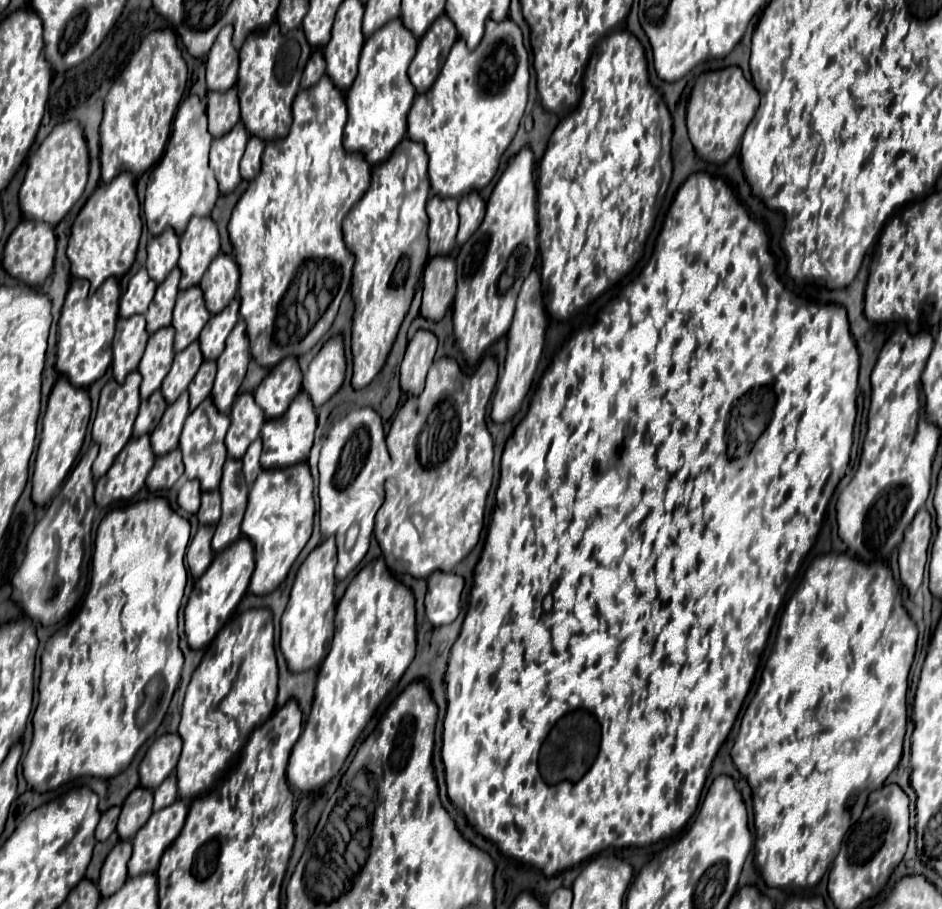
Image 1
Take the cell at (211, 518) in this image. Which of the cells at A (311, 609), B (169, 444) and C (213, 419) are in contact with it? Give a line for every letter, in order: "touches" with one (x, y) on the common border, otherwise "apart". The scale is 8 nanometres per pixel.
A: apart
B: apart
C: touches (210, 490)

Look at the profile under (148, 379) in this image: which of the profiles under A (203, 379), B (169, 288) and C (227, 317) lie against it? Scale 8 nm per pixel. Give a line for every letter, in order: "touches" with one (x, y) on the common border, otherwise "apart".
A: apart
B: touches (159, 329)
C: apart

